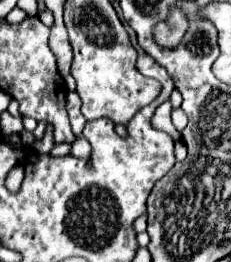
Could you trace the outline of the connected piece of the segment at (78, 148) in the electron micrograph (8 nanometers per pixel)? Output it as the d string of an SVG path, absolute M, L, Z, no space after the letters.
M78 137L71 146L71 155L74 157L80 157L80 159L86 159L90 161L90 143L84 139L84 137Z

